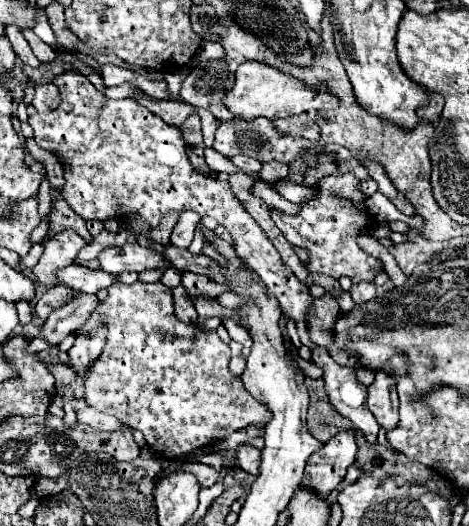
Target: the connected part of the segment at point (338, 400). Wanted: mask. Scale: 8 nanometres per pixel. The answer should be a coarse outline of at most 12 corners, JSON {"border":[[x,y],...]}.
{"border":[[312,348],[330,404],[376,444],[380,426],[354,368]]}

